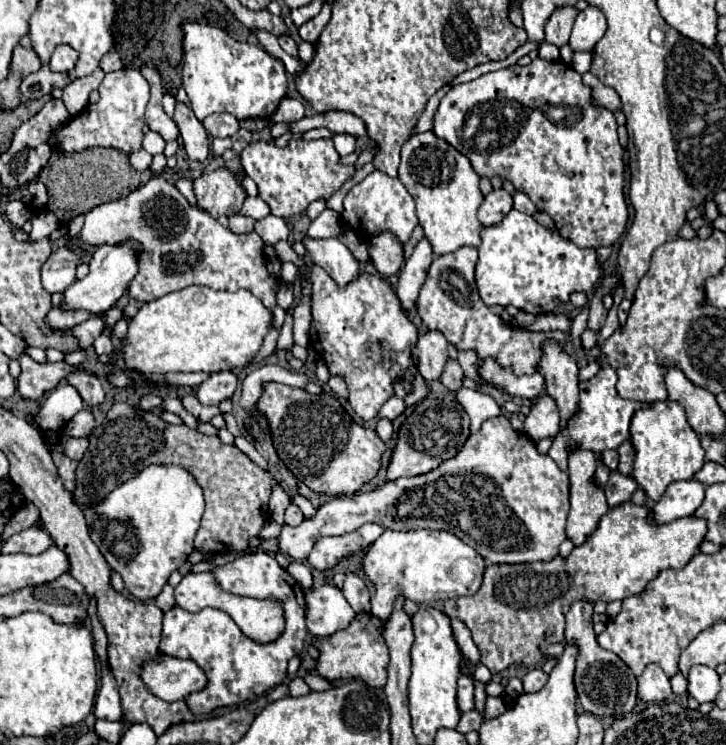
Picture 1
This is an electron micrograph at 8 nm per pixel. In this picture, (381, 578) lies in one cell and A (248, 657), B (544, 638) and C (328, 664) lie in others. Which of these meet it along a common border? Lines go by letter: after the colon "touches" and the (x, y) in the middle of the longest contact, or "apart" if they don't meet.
A: apart
B: touches (470, 595)
C: touches (377, 617)

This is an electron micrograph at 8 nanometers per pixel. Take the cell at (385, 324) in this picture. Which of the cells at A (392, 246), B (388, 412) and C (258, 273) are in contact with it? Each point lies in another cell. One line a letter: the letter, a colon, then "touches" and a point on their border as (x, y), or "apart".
A: touches (381, 276)
B: touches (384, 403)
C: apart

